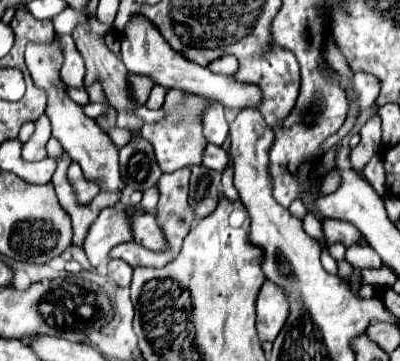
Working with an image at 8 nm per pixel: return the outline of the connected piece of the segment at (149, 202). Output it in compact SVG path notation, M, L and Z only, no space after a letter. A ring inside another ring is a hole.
M156 187L146 189L146 191L144 191L144 197L142 197L142 203L140 203L140 209L148 211L148 213L154 213L156 203L158 203L158 189L156 189Z

